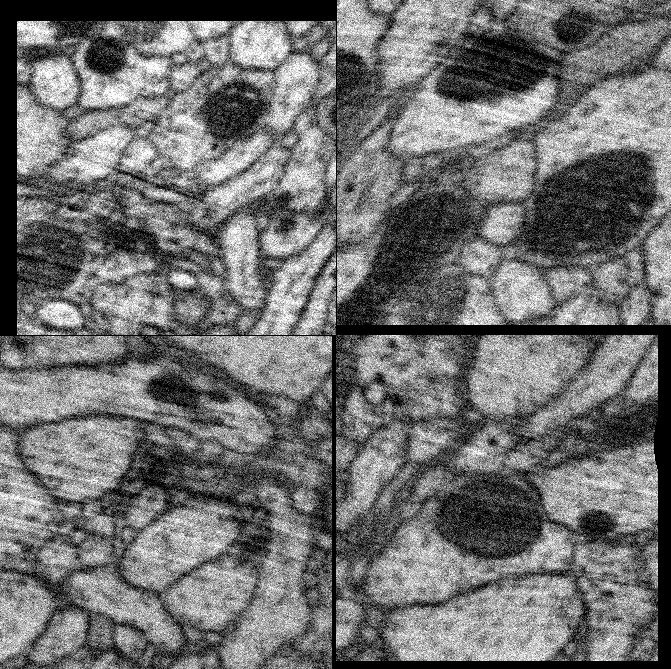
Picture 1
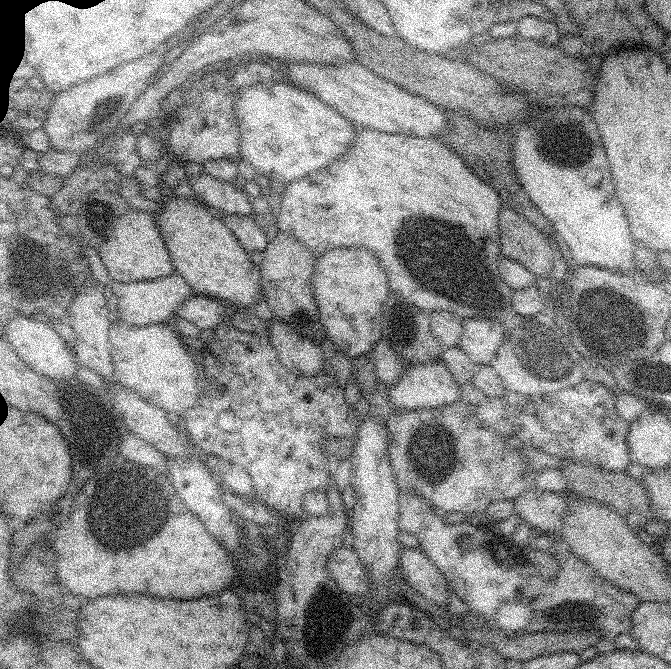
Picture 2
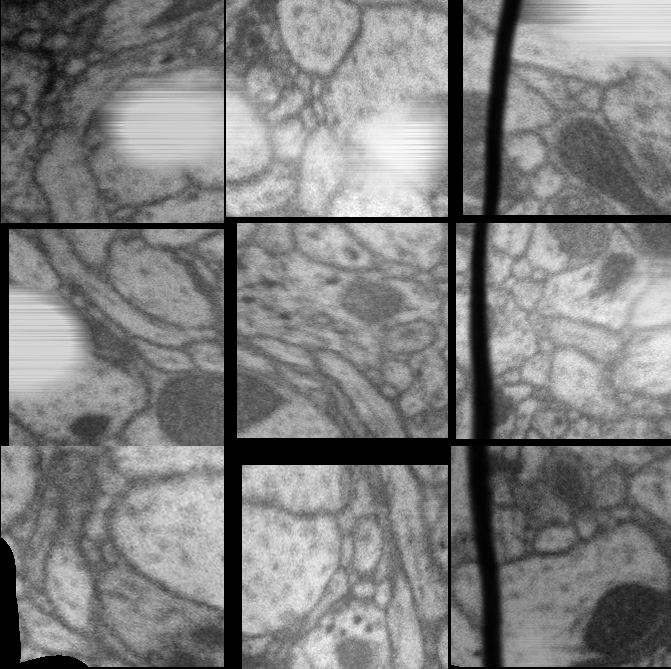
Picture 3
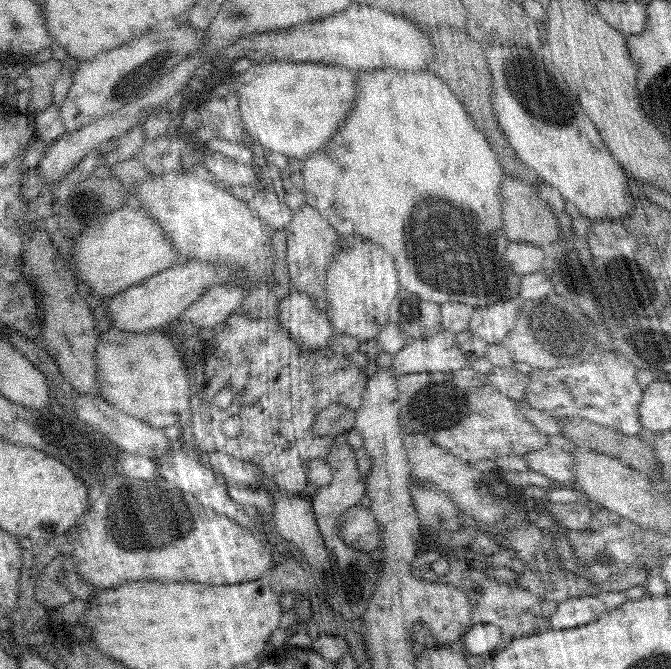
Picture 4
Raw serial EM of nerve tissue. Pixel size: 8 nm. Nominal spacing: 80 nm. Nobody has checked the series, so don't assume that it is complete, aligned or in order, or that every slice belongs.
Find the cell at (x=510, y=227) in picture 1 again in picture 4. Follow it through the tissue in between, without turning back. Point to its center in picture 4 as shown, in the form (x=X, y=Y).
(x=523, y=259)

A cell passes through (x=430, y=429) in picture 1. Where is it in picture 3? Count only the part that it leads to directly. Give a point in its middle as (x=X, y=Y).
(x=284, y=352)

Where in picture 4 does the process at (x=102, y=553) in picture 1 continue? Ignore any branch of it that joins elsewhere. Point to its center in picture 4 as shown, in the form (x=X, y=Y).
(x=274, y=213)

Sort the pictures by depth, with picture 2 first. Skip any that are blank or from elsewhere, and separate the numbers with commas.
2, 4, 3, 1

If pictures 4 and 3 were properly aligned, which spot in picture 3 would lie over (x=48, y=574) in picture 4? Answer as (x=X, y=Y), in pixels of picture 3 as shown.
(x=77, y=477)

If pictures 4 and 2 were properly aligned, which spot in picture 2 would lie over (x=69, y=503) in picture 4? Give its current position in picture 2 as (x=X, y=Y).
(x=60, y=474)

